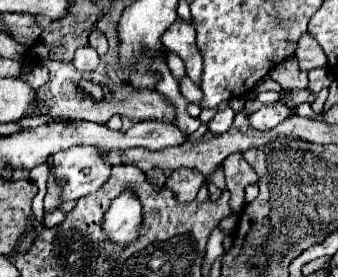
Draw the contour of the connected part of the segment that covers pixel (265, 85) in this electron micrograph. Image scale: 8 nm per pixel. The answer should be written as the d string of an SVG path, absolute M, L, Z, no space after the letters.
M266 75L257 85L255 86L255 91L258 93L263 92L263 91L276 91L278 93L285 92L286 90L281 87L277 82L273 81L269 75Z

